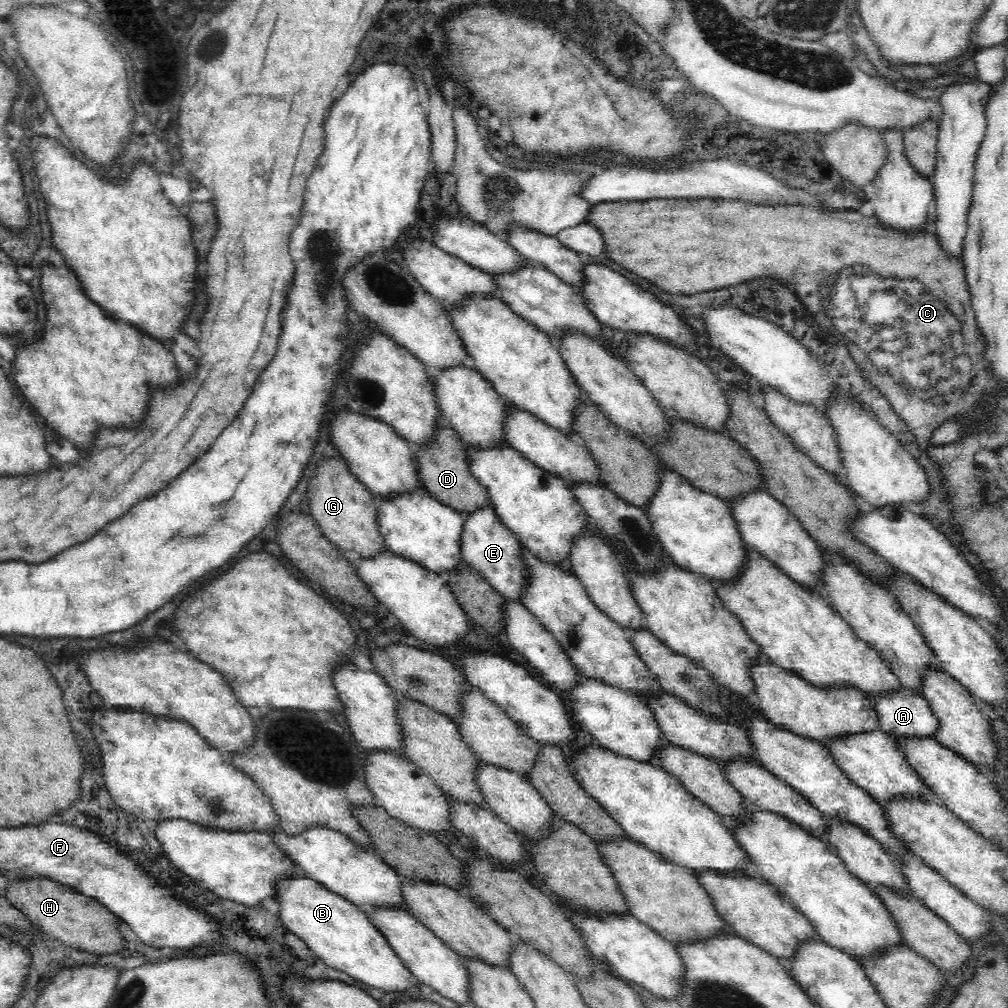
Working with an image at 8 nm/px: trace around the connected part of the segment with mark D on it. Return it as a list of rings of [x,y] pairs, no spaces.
[[[440,428],[435,434],[434,442],[430,446],[422,446],[416,452],[416,464],[418,464],[418,476],[424,488],[434,499],[442,504],[449,505],[455,511],[466,516],[477,509],[490,507],[491,500],[486,487],[478,482],[478,479],[470,472],[468,459],[468,446],[460,435],[450,428]]]

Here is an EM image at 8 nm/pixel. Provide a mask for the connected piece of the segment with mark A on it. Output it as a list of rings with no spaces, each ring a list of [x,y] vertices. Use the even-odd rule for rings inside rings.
[[[910,689],[879,694],[872,698],[878,713],[879,728],[888,736],[904,738],[935,738],[939,720],[935,719],[930,705],[923,698],[914,695]]]

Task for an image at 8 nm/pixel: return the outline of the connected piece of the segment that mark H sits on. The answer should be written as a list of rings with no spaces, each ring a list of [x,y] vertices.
[[[35,877],[30,881],[20,879],[20,882],[10,884],[5,897],[19,911],[42,930],[46,937],[56,938],[66,946],[79,948],[86,953],[114,954],[126,948],[126,940],[122,936],[120,922],[122,919],[112,914],[91,896],[82,896],[70,887],[50,881],[47,877]]]

